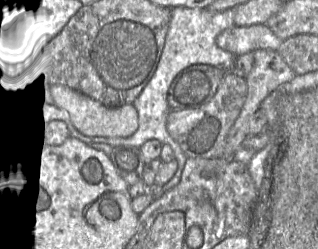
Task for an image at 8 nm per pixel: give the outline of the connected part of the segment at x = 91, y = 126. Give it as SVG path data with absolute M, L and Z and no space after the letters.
M52 88L50 98L52 106L88 137L130 137L138 129L138 113L132 104L108 108L79 91L67 88Z

